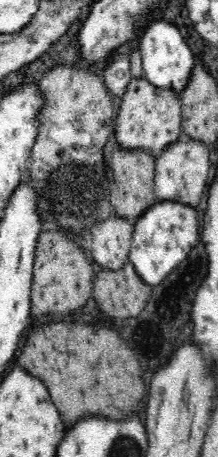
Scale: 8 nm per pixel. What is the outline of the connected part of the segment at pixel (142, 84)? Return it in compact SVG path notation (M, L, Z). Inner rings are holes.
M132 76L122 94L118 112L115 113L114 136L123 148L143 148L160 156L164 146L176 142L183 134L182 111L178 93L154 86L145 76Z

